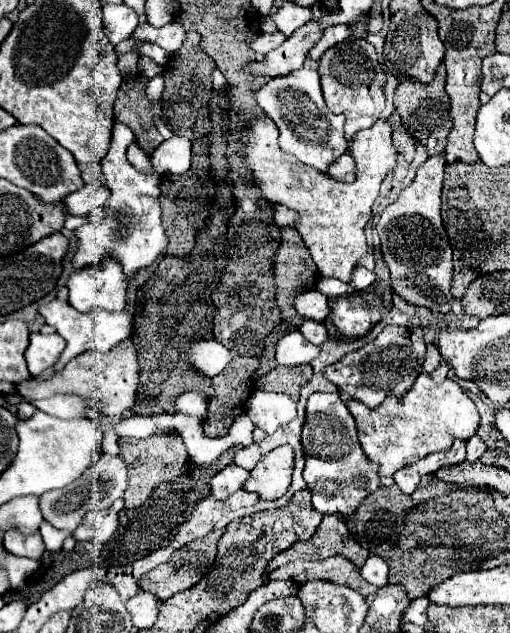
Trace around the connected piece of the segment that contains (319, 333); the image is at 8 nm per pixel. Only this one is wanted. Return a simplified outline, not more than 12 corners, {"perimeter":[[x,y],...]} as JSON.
{"perimeter":[[301,323],[299,331],[309,343],[321,345],[327,341],[323,323]]}

